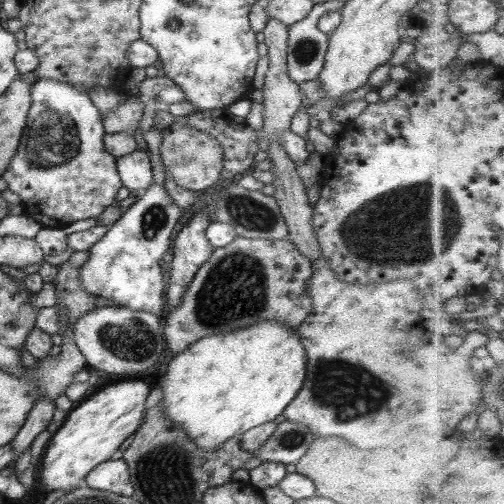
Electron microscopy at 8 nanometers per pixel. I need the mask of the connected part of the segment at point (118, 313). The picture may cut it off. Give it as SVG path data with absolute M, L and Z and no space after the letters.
M95 307L74 324L74 345L84 357L88 369L105 374L138 373L149 376L165 349L162 317L125 307Z

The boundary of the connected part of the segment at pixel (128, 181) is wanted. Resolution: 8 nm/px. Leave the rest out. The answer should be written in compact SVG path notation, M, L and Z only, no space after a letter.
M137 148L129 154L115 158L115 168L122 186L129 191L137 192L137 195L143 193L153 183L148 155Z

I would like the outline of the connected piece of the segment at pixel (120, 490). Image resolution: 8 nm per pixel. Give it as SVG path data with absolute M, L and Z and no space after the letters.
M123 459L106 460L85 476L87 487L117 496L130 497L133 492L127 466Z

